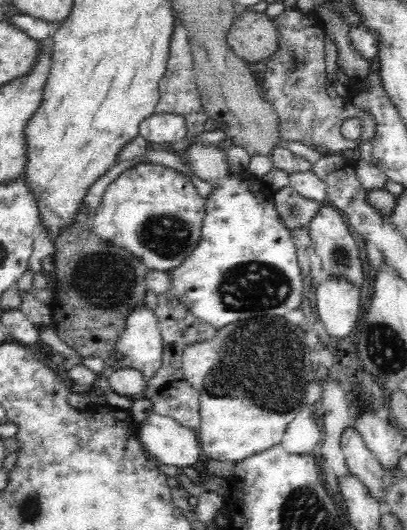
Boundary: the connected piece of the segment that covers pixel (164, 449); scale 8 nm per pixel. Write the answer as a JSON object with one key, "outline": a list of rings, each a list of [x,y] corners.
{"outline":[[[154,412],[142,421],[137,434],[143,448],[153,456],[153,461],[158,461],[166,466],[177,466],[179,470],[185,466],[192,466],[198,459],[202,459],[202,448],[197,433],[183,424],[176,422],[169,415],[159,415]]]}

